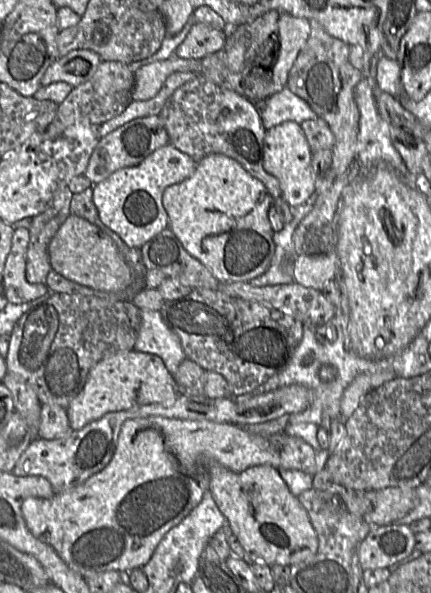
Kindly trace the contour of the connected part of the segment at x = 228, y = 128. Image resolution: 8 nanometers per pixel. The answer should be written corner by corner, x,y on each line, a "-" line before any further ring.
197,75
194,80
174,91
158,116
168,133
169,144
196,162
214,153
236,160
251,176
264,184
272,197
272,205
282,214
284,223
288,224
292,220
296,206
291,206
284,200
278,179
263,167
263,145
267,130
254,102
202,75

